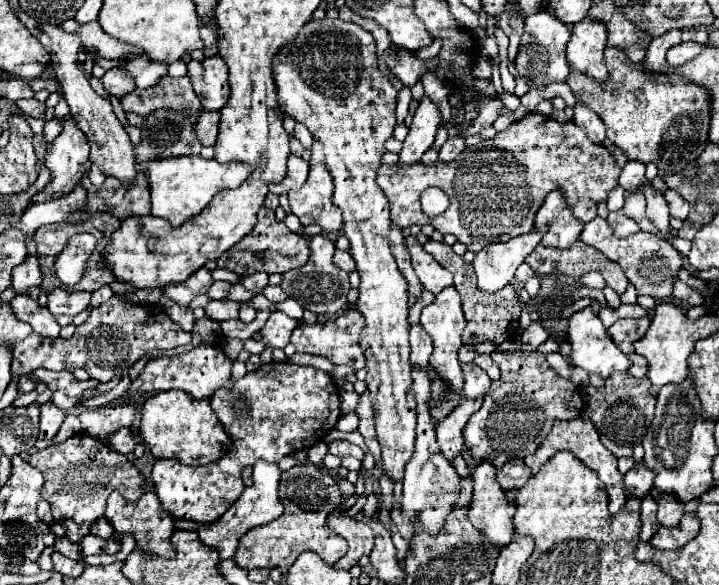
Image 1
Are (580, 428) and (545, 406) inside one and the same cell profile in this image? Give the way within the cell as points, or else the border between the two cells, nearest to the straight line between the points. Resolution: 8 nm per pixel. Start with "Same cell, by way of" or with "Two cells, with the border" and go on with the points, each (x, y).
Two cells, with the border (525, 459), (526, 456), (533, 454), (538, 449), (538, 446), (548, 437), (554, 422), (558, 420), (575, 420), (578, 416), (584, 414)

